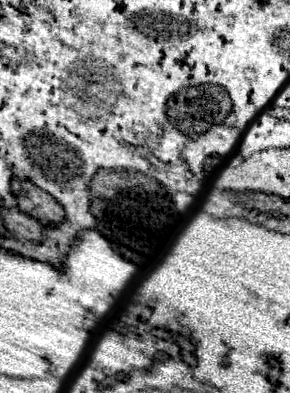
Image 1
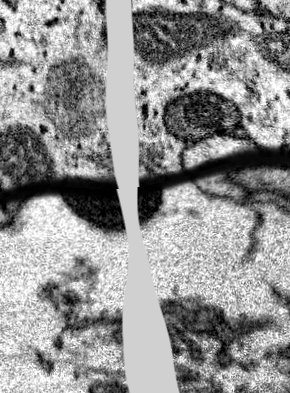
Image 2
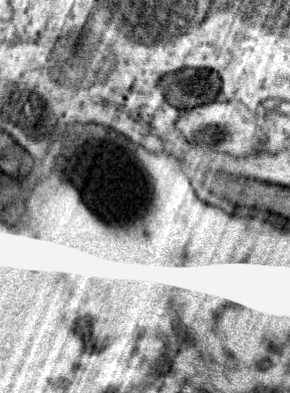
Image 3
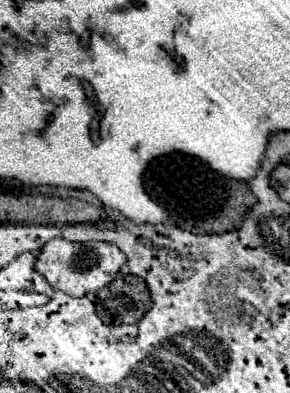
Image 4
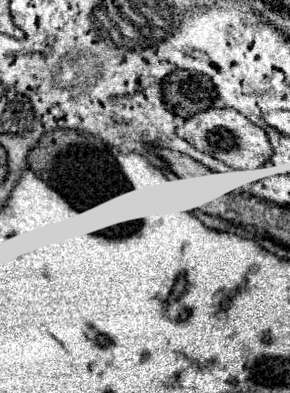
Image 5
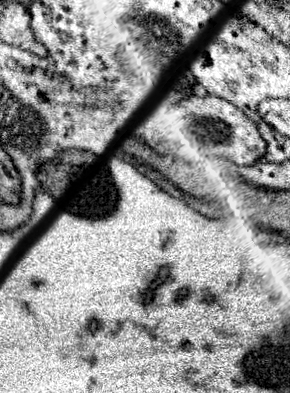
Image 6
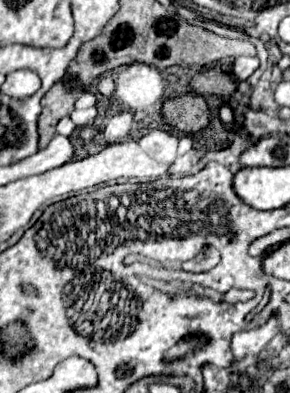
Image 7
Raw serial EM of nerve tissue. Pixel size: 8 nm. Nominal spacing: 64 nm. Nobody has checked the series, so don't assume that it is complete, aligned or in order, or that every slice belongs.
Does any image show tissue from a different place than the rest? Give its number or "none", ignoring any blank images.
7

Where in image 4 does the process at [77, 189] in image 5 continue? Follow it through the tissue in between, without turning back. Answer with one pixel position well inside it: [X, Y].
[199, 200]

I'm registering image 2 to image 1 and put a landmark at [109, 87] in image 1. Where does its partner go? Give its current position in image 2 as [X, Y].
[88, 100]

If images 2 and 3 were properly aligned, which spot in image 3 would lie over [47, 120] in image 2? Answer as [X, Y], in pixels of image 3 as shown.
[51, 82]

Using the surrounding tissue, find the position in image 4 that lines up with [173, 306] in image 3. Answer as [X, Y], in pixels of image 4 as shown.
[95, 104]

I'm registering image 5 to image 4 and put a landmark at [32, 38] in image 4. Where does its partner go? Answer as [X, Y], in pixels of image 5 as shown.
[222, 384]

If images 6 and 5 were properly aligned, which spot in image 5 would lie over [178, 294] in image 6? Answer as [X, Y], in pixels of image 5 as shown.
[189, 308]

